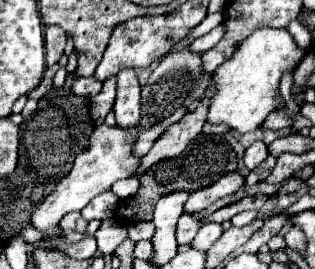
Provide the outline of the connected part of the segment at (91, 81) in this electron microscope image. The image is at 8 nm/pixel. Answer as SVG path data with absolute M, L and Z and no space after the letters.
M75 77L71 85L71 93L81 95L81 97L95 97L101 91L101 87L103 83L97 81L95 77Z

